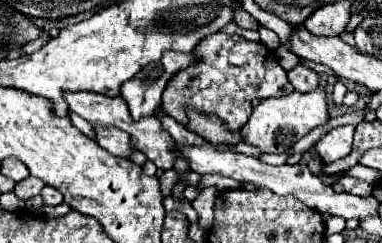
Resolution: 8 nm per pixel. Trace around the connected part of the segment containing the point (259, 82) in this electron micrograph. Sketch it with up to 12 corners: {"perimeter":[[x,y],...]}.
{"perimeter":[[216,32],[194,48],[162,110],[186,106],[244,126],[252,100],[290,94],[260,42]]}

